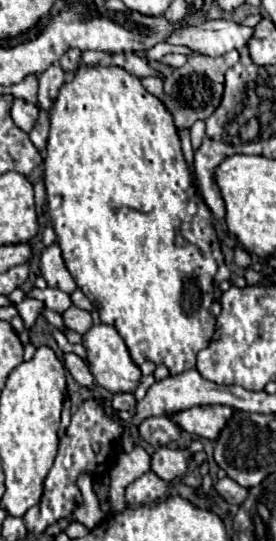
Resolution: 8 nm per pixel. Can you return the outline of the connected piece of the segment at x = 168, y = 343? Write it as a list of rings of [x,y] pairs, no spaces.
[[[88,65],[80,67],[74,73],[74,79],[64,83],[58,91],[58,97],[54,99],[50,113],[50,135],[48,145],[44,153],[44,187],[46,187],[46,201],[48,201],[48,213],[54,225],[54,231],[58,233],[58,245],[62,249],[64,263],[68,271],[72,273],[78,289],[92,301],[92,305],[100,311],[102,323],[114,325],[120,337],[124,339],[130,357],[136,365],[142,365],[146,359],[150,359],[156,365],[166,365],[172,375],[182,373],[186,369],[195,368],[198,351],[204,349],[210,341],[210,335],[214,333],[214,319],[210,315],[210,305],[214,301],[214,275],[218,269],[218,263],[224,261],[224,255],[220,251],[220,243],[214,231],[212,223],[212,211],[204,203],[204,197],[200,195],[200,187],[196,185],[196,179],[182,155],[180,149],[180,137],[176,131],[176,125],[172,121],[172,115],[164,107],[160,99],[156,99],[152,93],[148,93],[140,81],[140,77],[128,73],[126,69],[120,69],[116,65],[102,67],[102,65]]]

